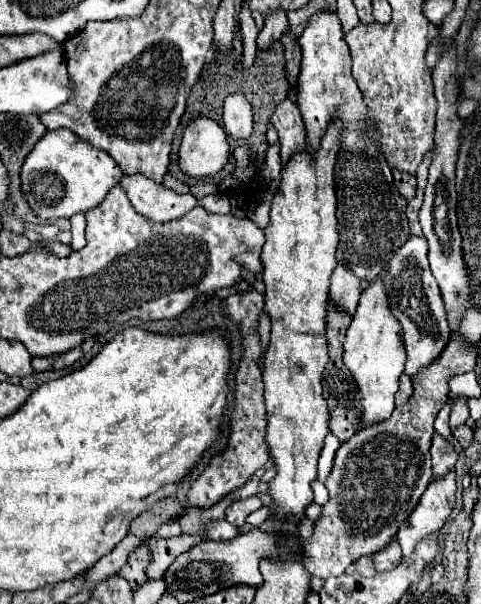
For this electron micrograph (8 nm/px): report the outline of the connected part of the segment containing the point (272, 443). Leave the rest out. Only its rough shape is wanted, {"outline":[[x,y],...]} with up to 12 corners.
{"outline":[[342,122],[282,172],[260,252],[272,512],[302,518],[328,430]]}

